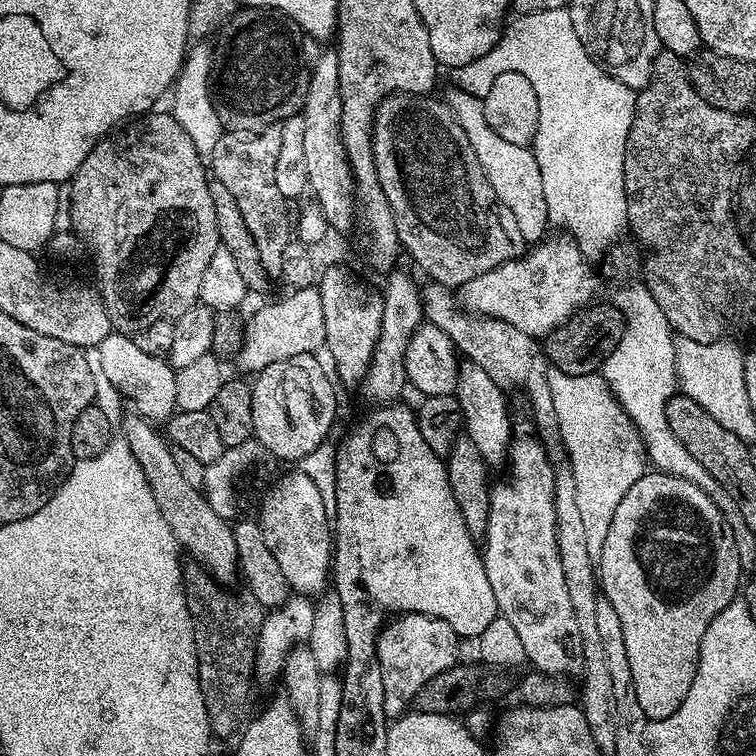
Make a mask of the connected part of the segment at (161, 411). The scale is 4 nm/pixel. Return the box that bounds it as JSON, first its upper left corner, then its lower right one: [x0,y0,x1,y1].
[96,332,177,421]

